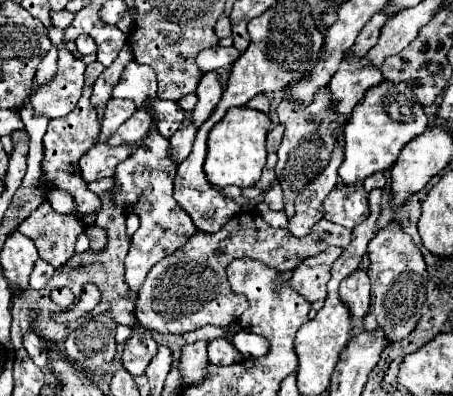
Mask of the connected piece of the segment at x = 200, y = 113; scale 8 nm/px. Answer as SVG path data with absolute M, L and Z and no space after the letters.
M207 72L203 74L199 86L197 86L197 104L193 108L193 114L191 114L191 124L195 128L199 128L215 110L221 94L223 94L223 84L217 76L217 72Z

